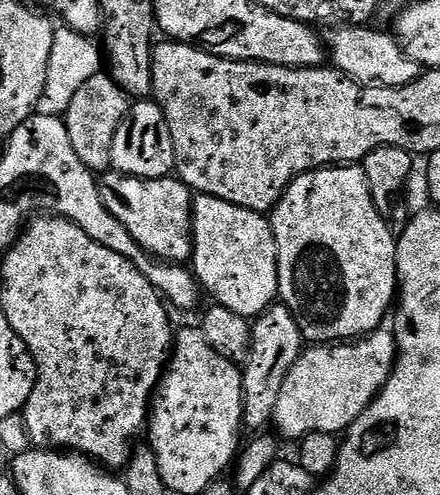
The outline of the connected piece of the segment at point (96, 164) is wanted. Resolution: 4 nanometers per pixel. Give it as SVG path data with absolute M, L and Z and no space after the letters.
M104 71L97 72L95 78L87 78L83 82L75 98L71 98L71 106L63 113L67 126L67 138L71 138L71 147L75 154L93 171L94 174L104 174L110 171L113 159L111 146L115 146L115 134L125 120L131 107L131 98L122 90L113 77Z

